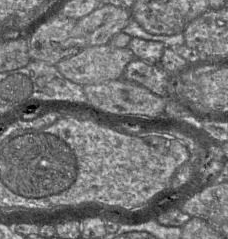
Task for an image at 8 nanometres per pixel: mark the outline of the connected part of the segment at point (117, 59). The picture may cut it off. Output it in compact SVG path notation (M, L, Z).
M105 44L89 46L74 56L60 60L56 64L56 67L66 79L85 86L123 78L126 66L133 59L135 59L135 57L129 47L116 48L110 44Z

